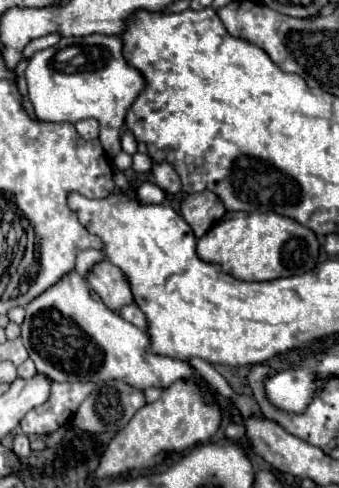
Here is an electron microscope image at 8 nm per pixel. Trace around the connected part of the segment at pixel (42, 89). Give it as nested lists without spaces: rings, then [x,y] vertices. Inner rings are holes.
[[[109,35],[63,37],[55,47],[43,49],[29,59],[25,71],[29,99],[41,121],[97,119],[103,129],[103,149],[109,157],[121,153],[121,131],[127,109],[145,89],[143,75],[123,57],[123,41]]]

